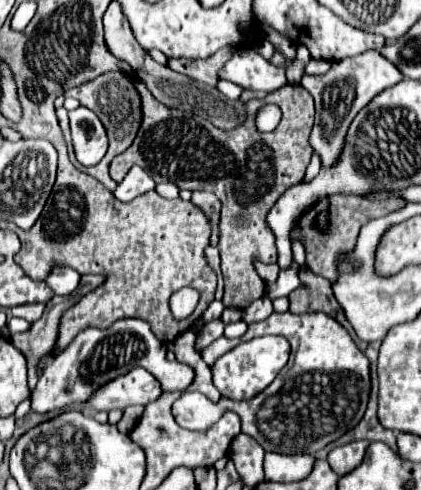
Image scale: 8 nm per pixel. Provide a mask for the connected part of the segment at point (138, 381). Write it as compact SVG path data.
M135 367L127 375L115 377L93 391L93 395L81 403L81 407L89 411L125 409L129 405L147 405L159 395L159 381L149 371L143 371L143 367Z

